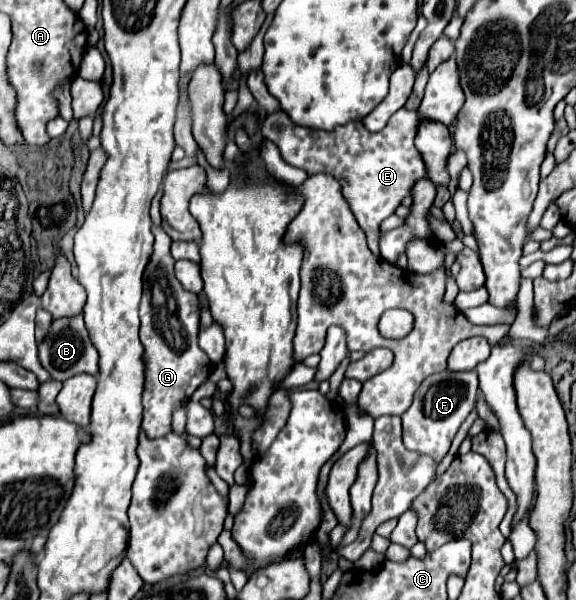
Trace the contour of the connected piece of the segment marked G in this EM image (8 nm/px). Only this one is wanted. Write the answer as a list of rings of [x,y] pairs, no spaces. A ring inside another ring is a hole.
[[[152,227],[154,253],[144,271],[144,295],[140,303],[140,341],[146,347],[146,385],[144,385],[144,421],[142,429],[148,439],[164,437],[172,431],[172,415],[186,405],[194,391],[208,381],[210,359],[198,347],[200,303],[198,295],[186,291],[174,275],[174,259],[170,255],[172,239],[162,227]]]

